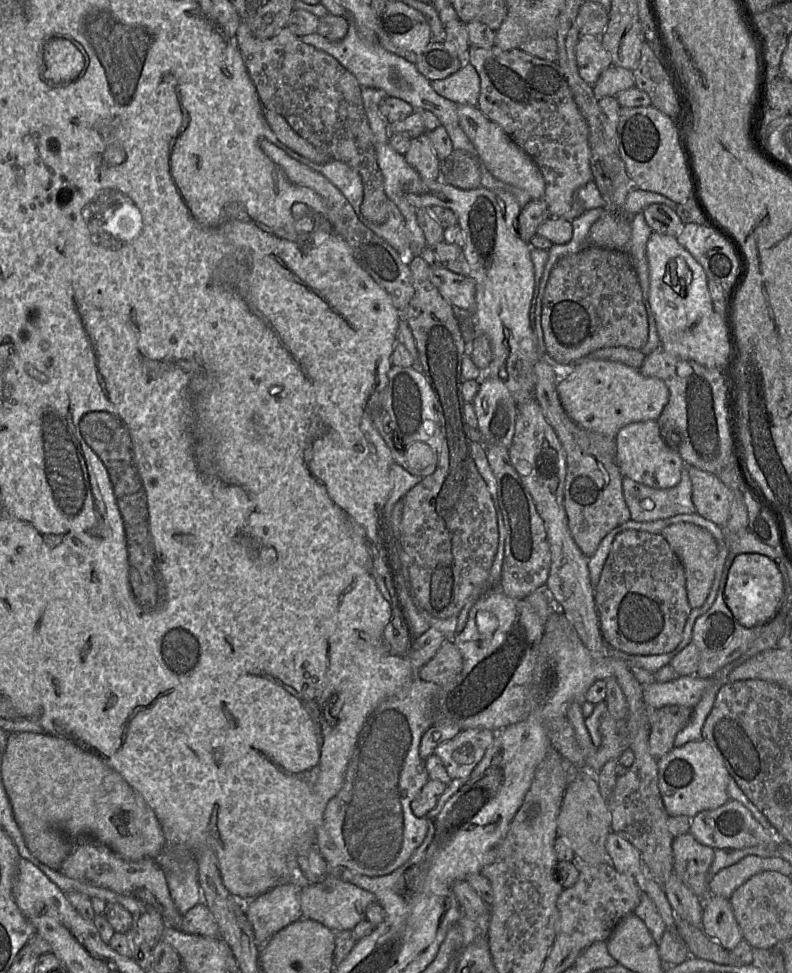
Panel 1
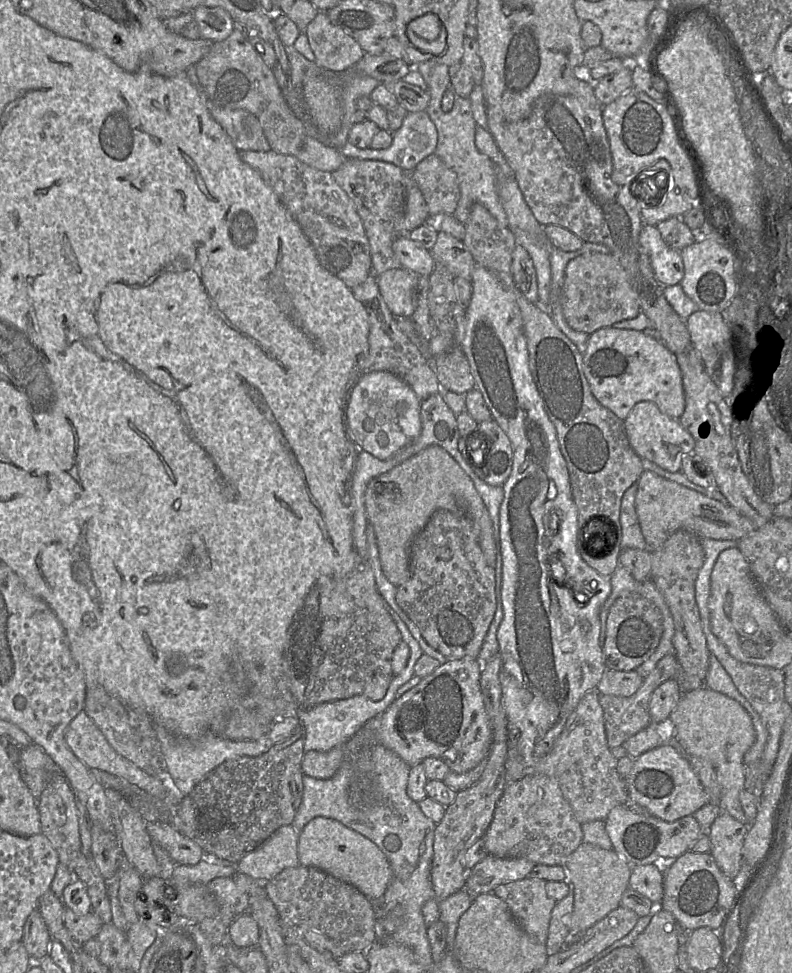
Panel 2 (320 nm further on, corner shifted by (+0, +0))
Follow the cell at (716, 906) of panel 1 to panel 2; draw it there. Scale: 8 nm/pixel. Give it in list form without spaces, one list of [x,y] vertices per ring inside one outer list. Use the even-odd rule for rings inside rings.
[[[722,811],[710,828],[710,853],[721,871],[734,879],[742,866],[742,848],[749,827]]]

